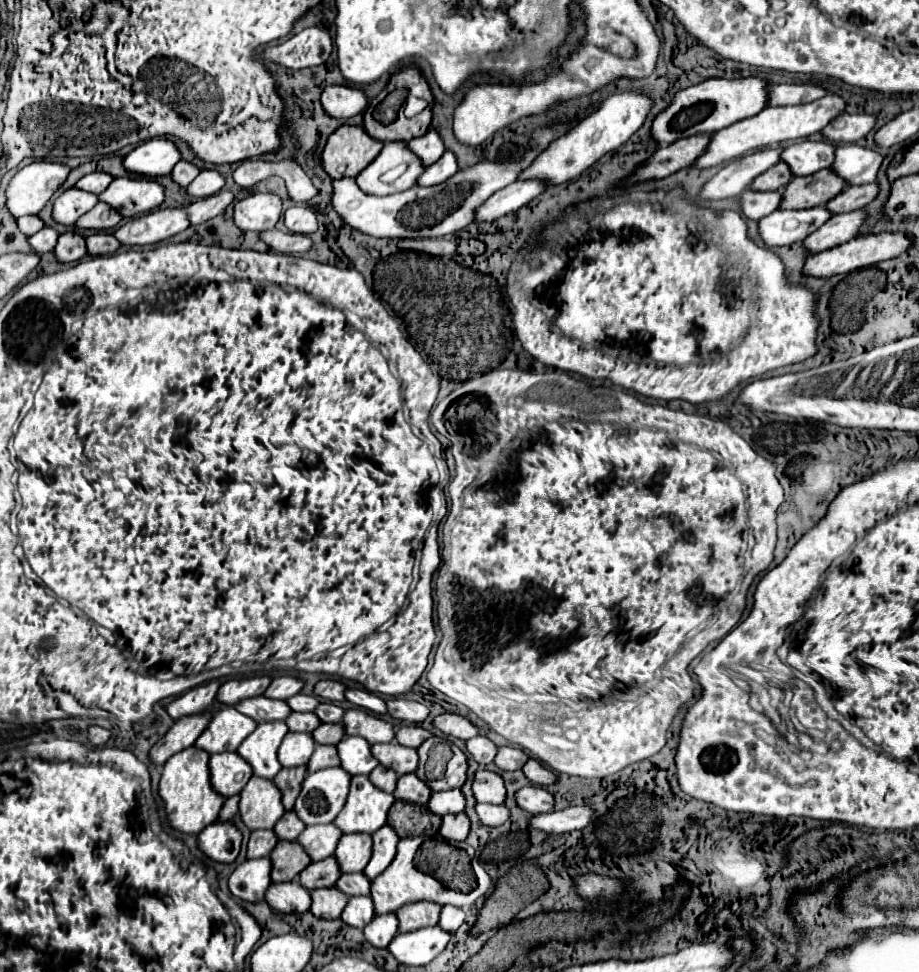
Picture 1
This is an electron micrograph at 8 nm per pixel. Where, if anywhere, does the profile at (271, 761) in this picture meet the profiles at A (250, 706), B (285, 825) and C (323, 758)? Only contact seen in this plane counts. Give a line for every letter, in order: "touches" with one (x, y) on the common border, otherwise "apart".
A: touches (272, 720)
B: apart
C: apart

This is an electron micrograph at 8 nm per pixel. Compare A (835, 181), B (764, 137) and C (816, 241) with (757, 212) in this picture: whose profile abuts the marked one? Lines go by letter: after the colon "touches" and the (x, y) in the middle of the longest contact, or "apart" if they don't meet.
A: touches (782, 199)
B: apart
C: apart

